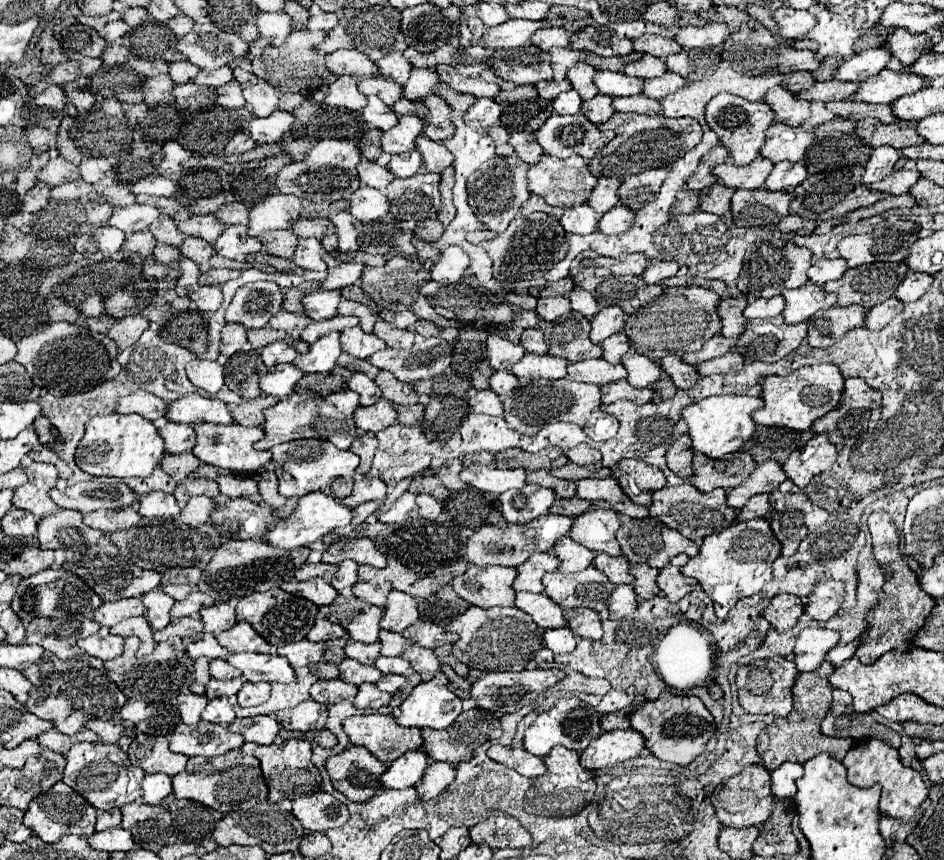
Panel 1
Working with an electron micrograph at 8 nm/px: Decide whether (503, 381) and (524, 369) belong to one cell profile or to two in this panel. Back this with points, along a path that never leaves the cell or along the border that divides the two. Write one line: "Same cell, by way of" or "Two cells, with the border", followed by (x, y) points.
Two cells, with the border (510, 371), (512, 372), (512, 374), (515, 374), (520, 379)

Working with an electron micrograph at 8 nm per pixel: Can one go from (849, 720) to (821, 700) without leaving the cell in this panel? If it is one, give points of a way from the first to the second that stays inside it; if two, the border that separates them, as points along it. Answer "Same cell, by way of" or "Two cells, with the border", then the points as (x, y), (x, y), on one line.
Two cells, with the border (833, 689), (832, 707), (822, 722), (821, 731), (829, 737), (851, 738), (853, 741)

